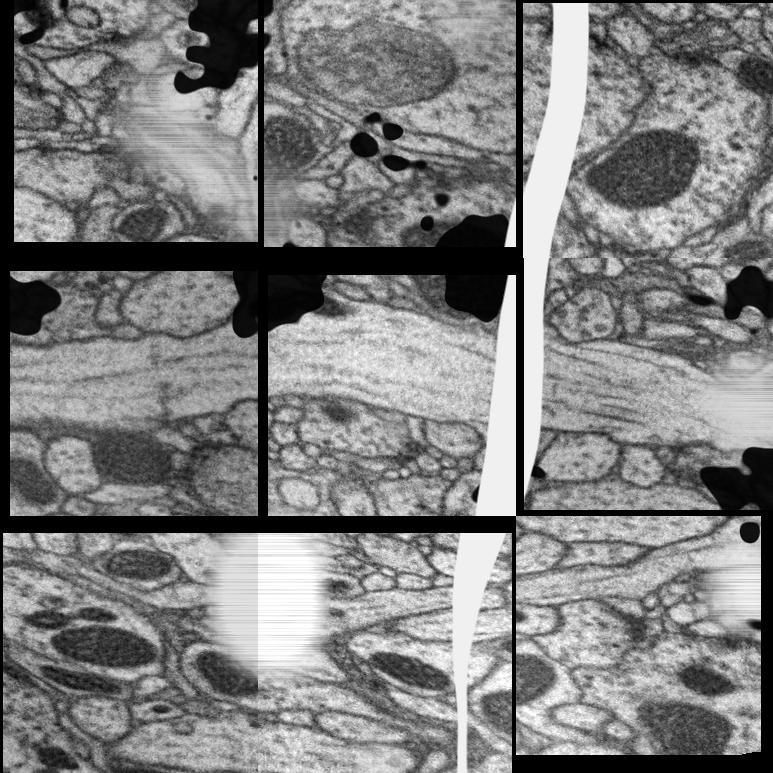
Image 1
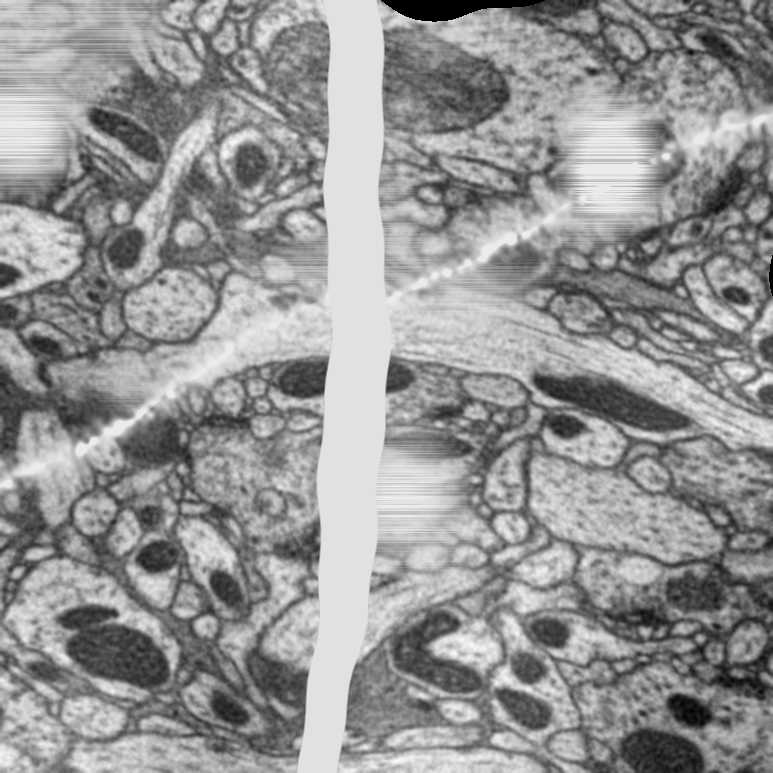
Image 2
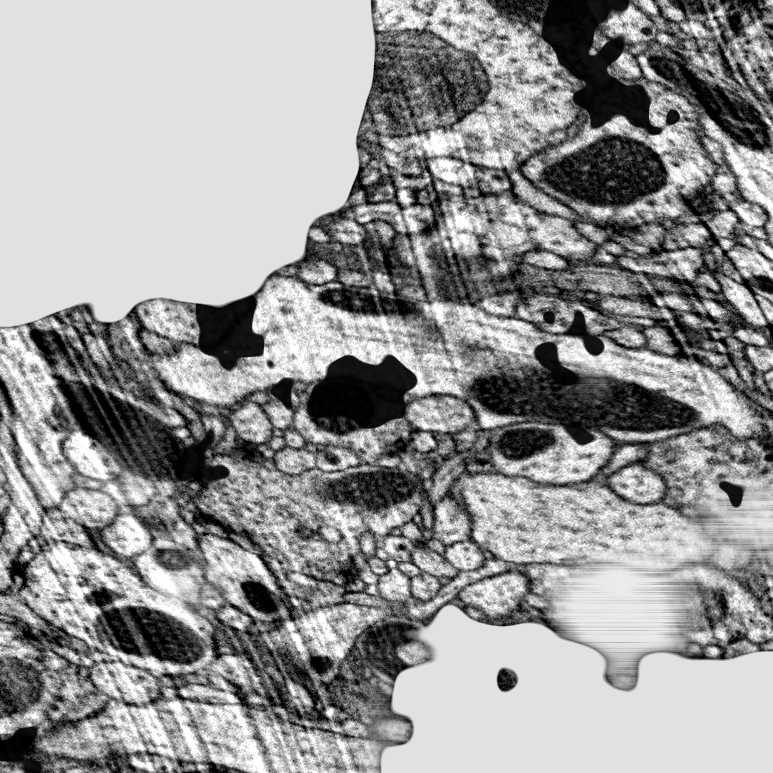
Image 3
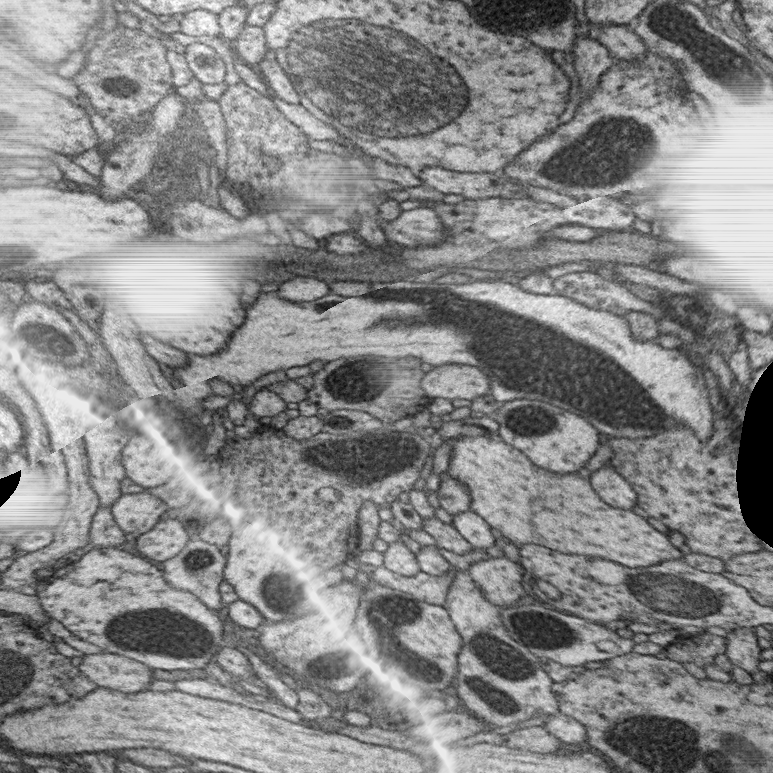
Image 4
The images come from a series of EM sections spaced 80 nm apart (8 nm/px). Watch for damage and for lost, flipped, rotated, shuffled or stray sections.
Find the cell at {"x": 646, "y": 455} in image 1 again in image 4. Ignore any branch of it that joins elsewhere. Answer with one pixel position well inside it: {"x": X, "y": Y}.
{"x": 616, "y": 491}

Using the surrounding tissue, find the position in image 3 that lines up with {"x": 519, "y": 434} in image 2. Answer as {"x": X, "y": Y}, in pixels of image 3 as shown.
{"x": 464, "y": 461}

